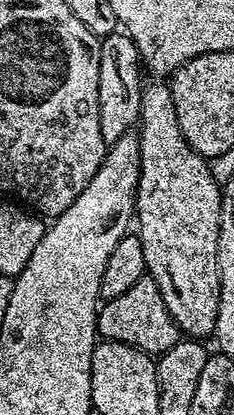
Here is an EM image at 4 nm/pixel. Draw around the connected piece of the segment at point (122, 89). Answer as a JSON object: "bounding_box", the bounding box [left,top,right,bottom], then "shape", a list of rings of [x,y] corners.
{"bounding_box":[97,31,144,143],"shape":[[[116,31],[99,42],[99,86],[97,99],[99,100],[99,122],[104,142],[110,143],[128,136],[127,129],[136,124],[141,117],[143,104],[144,82],[139,82],[141,62],[139,52],[126,32]]]}

